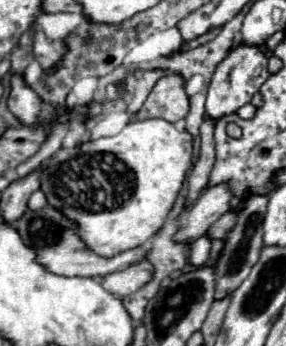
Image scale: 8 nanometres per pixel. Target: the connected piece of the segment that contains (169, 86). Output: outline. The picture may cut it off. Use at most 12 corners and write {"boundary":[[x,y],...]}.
{"boundary":[[162,76],[138,118],[178,122],[188,114],[184,80]]}

